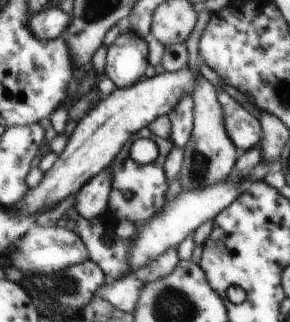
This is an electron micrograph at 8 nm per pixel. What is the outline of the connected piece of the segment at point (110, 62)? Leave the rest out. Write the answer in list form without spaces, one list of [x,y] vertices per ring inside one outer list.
[[[126,30],[108,47],[104,73],[118,88],[129,87],[143,77],[149,65],[149,42]]]

